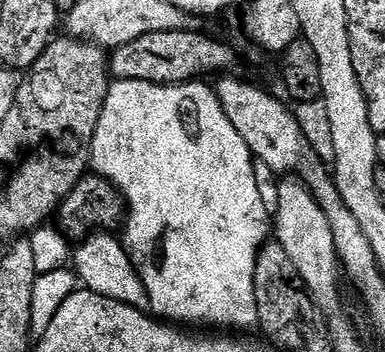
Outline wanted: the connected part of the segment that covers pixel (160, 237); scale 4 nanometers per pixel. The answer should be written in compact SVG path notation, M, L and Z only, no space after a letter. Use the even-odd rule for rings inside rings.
M125 78L113 81L108 87L102 116L92 137L90 166L99 177L112 183L124 197L126 217L122 223L122 243L146 288L151 313L169 324L183 324L188 328L221 326L224 329L221 331L224 332L240 332L236 330L248 330L251 326L253 329L258 323L258 308L254 300L254 264L258 252L264 243L269 241L270 216L262 204L262 196L258 196L258 184L254 181L254 159L250 148L246 140L238 136L238 128L234 128L234 124L226 120L226 112L222 112L222 104L216 98L215 89L211 85L203 86L204 84L200 80L185 82L179 86Z

